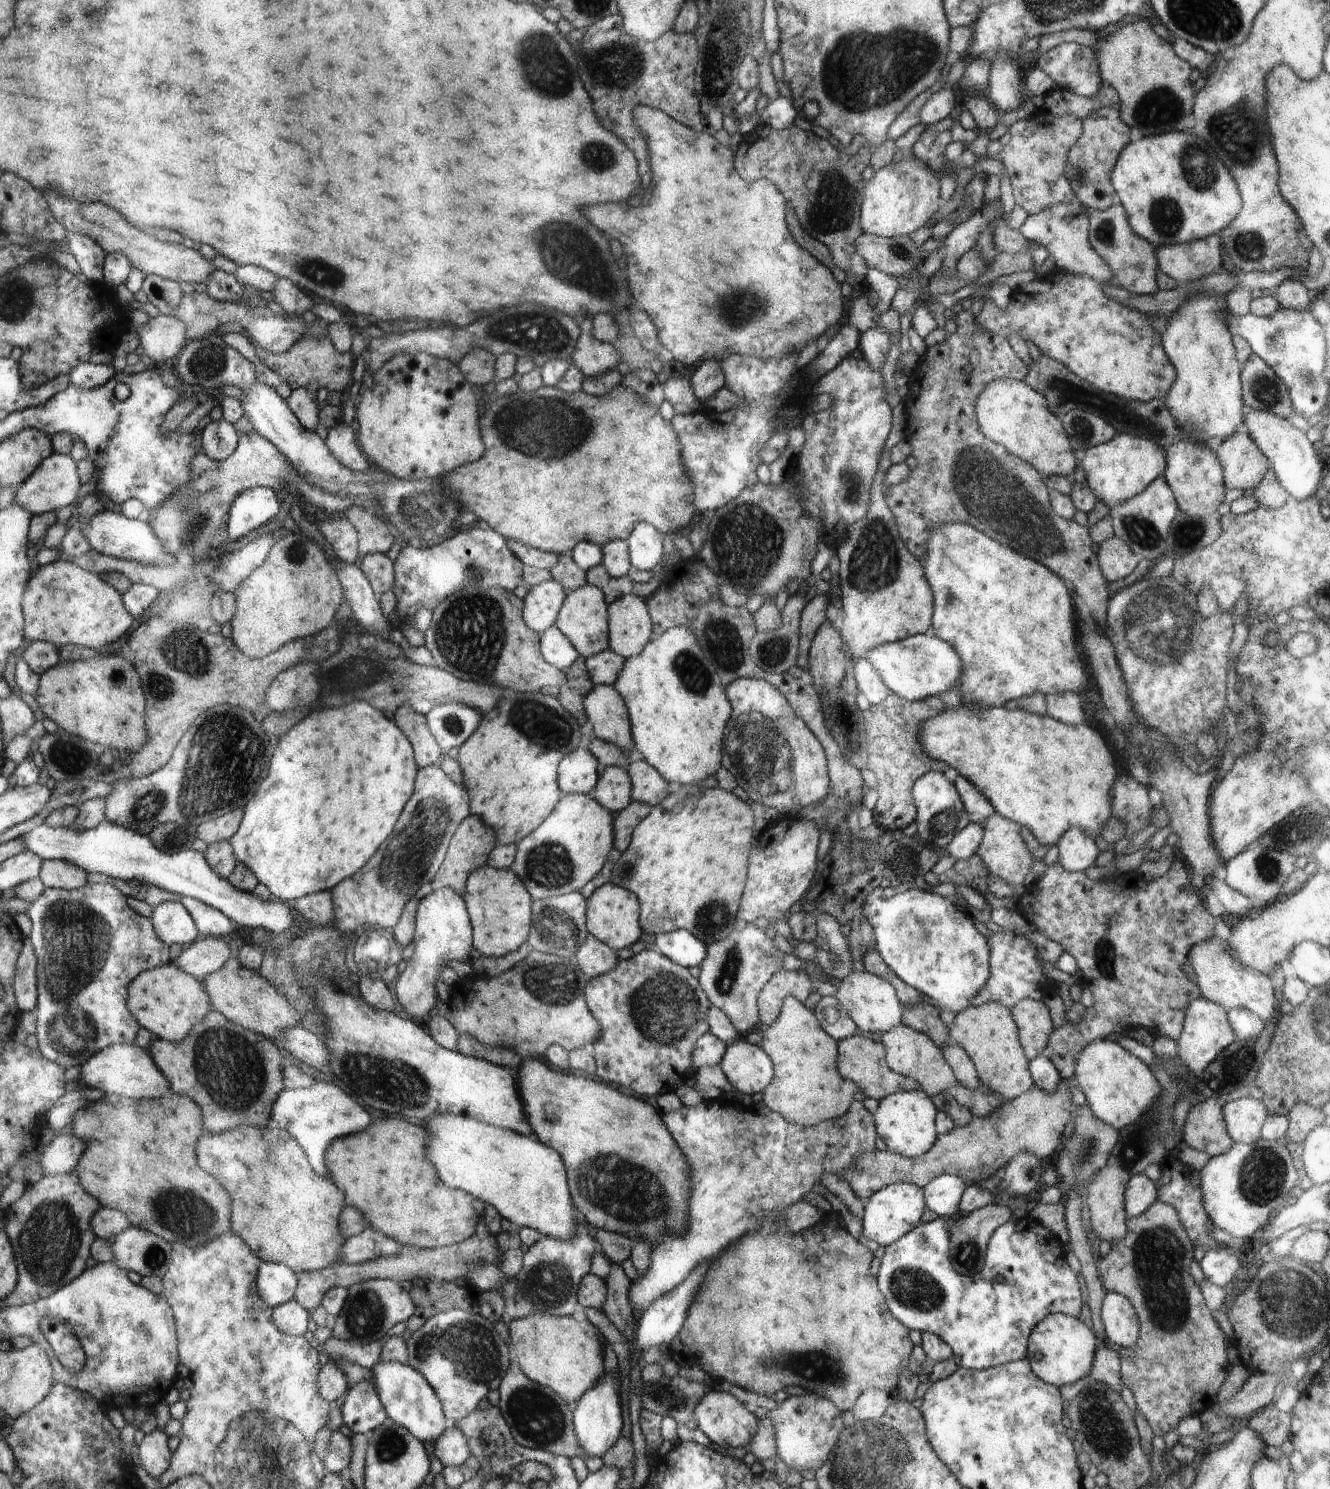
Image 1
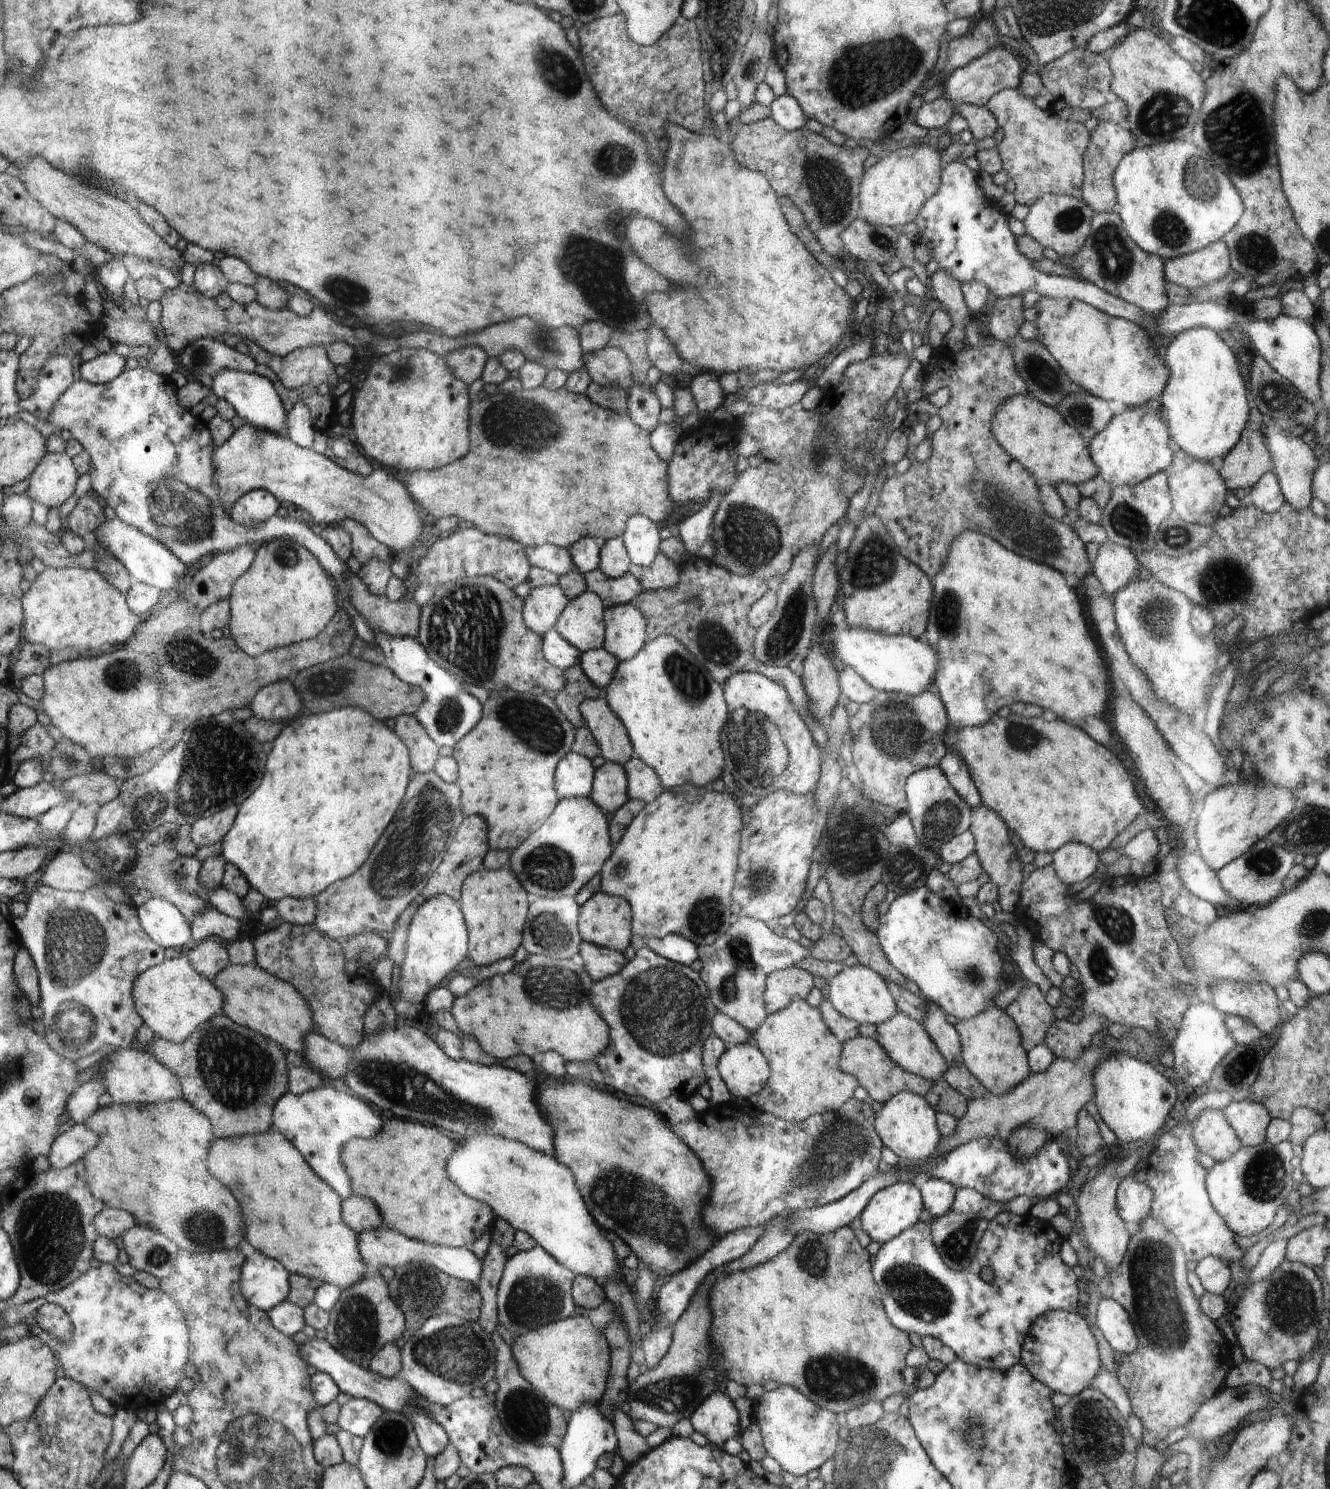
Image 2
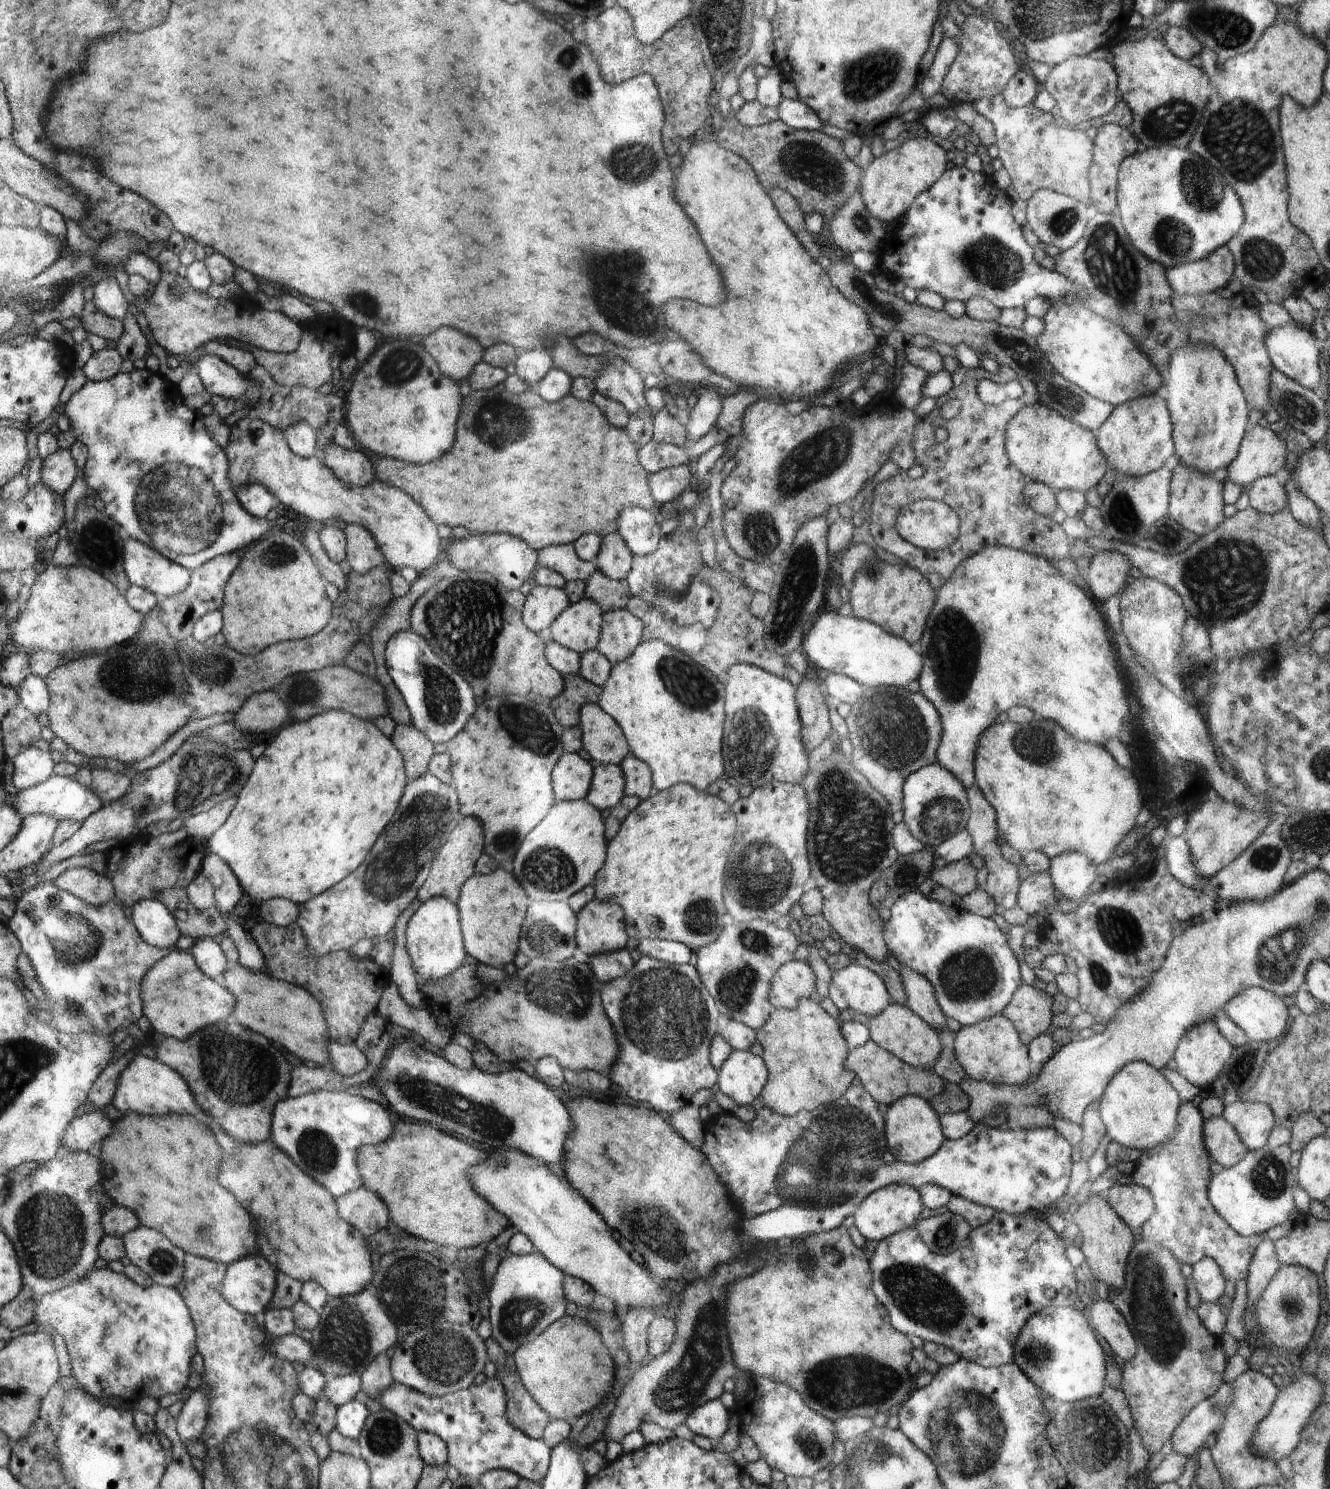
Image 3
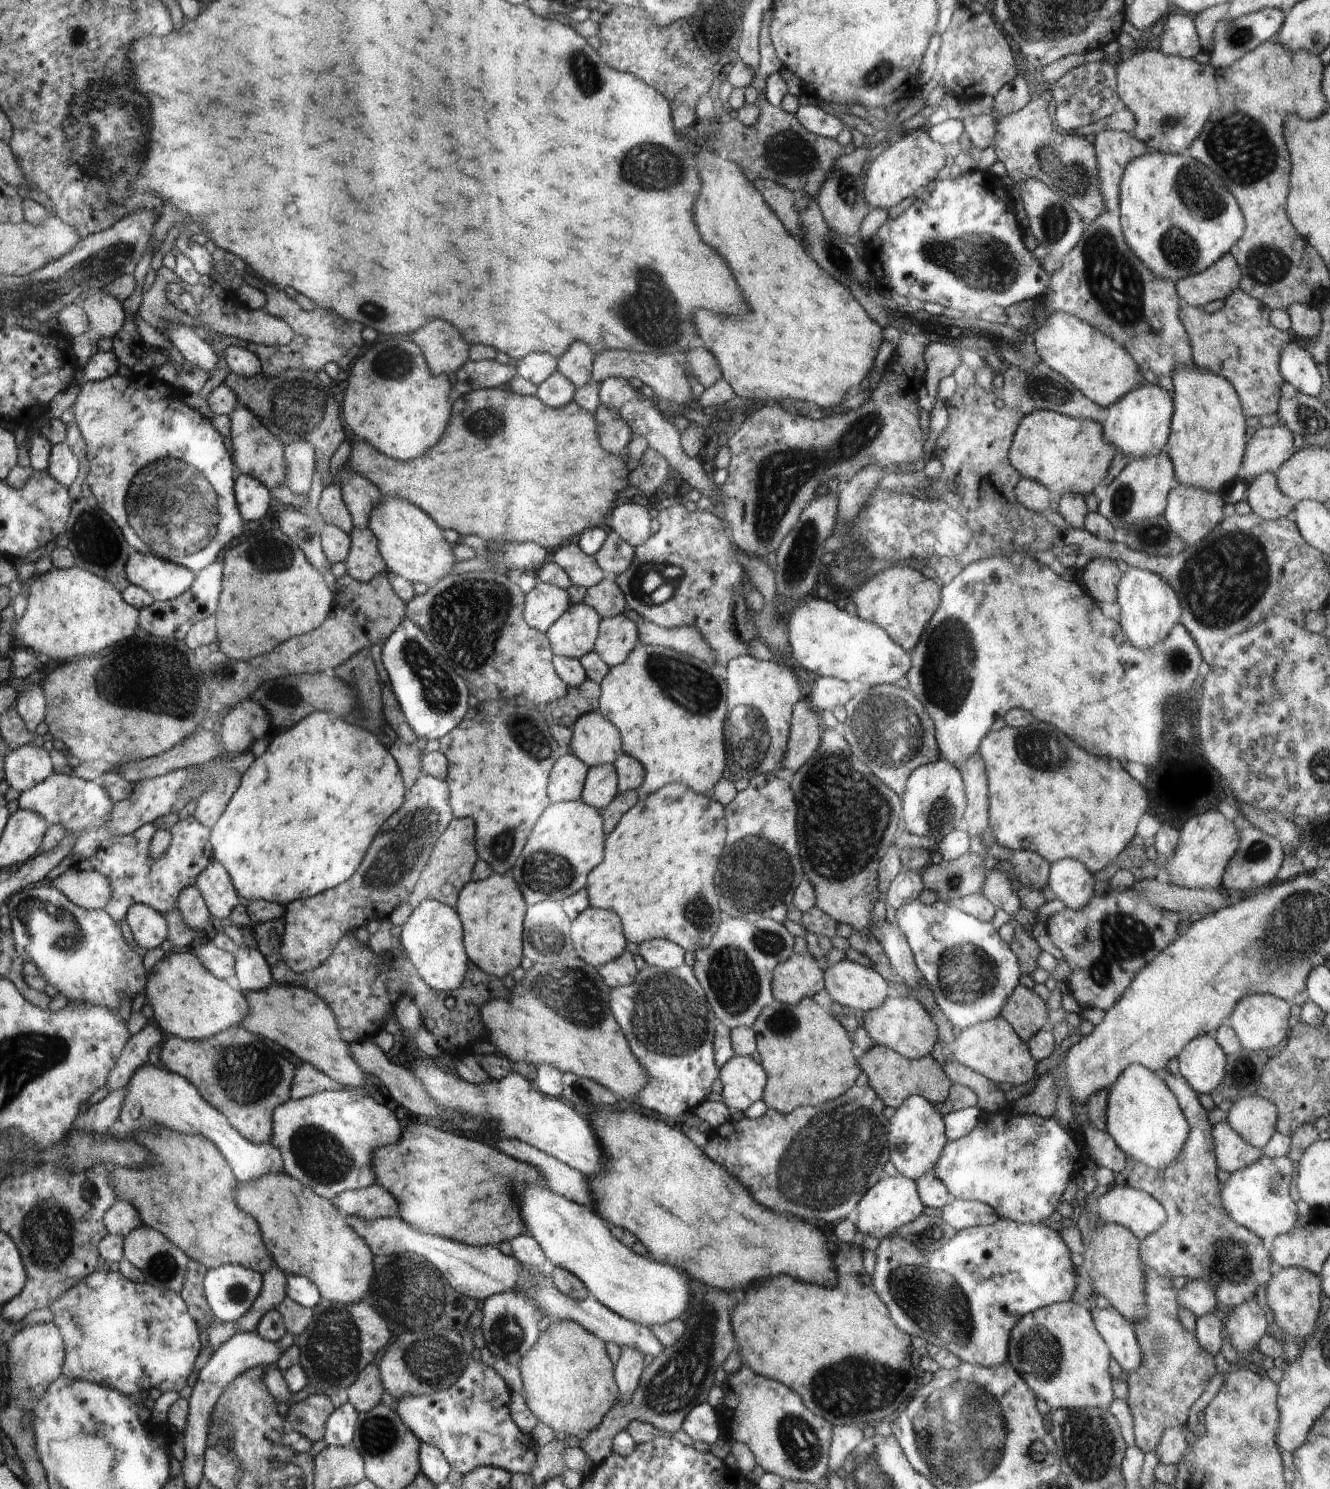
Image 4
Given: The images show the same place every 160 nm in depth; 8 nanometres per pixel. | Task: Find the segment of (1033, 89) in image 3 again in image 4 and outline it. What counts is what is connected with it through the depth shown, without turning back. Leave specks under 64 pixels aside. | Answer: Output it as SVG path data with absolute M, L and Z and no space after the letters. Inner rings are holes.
M1018 75L1014 80L1002 86L993 102L996 117L1022 110L1030 102L1030 92L1026 81L1026 78Z

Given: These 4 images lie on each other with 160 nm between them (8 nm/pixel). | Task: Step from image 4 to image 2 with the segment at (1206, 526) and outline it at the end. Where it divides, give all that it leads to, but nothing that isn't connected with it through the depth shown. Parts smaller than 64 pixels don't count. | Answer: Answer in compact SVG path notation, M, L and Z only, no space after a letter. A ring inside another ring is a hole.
M1184 452L1173 454L1170 470L1167 472L1169 493L1173 513L1187 523L1212 525L1220 517L1229 489L1217 469L1218 464L1207 460L1196 460Z

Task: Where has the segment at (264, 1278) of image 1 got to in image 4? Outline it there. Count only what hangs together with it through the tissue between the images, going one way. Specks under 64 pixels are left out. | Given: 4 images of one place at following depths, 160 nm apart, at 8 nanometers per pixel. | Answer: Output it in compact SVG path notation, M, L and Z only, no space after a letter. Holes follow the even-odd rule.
M240 1265L208 1270L203 1278L207 1303L222 1322L242 1319L263 1290L262 1273Z

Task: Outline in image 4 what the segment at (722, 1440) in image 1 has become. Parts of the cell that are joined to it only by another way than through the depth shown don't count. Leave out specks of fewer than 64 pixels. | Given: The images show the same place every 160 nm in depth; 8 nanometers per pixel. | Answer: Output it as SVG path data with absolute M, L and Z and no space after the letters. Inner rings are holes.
M708 1401L700 1403L688 1414L682 1430L693 1440L700 1440L700 1442L710 1445L714 1444L720 1436L714 1407L710 1406Z

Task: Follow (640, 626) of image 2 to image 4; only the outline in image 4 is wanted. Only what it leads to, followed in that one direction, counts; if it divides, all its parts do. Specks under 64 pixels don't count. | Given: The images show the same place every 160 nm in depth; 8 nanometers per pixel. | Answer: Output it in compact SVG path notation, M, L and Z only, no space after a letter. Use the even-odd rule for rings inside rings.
M622 613L603 620L596 652L609 667L616 666L626 660L638 640L638 625Z

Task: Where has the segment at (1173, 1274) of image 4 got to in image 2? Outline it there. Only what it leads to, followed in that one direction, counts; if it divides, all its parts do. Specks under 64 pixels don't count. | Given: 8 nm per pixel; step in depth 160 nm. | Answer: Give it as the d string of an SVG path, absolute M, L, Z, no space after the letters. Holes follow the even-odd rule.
M1185 1118L1170 1130L1158 1135L1158 1142L1153 1149L1150 1149L1144 1170L1148 1175L1146 1184L1152 1189L1153 1201L1151 1206L1151 1214L1158 1222L1162 1222L1172 1236L1185 1252L1185 1257L1190 1262L1198 1262L1205 1256L1221 1258L1228 1265L1232 1262L1242 1260L1245 1253L1236 1241L1234 1233L1228 1228L1228 1225L1222 1220L1222 1217L1216 1212L1209 1199L1205 1187L1206 1169L1197 1161L1200 1154L1195 1140L1192 1136L1192 1121L1186 1121Z

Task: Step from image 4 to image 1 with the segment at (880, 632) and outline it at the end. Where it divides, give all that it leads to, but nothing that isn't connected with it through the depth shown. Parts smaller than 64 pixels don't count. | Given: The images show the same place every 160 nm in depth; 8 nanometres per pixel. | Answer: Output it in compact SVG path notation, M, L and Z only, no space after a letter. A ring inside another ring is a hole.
M934 634L912 635L893 643L881 644L864 658L875 666L891 692L907 701L942 696L946 690L954 688L963 675L962 657L952 650L948 641Z

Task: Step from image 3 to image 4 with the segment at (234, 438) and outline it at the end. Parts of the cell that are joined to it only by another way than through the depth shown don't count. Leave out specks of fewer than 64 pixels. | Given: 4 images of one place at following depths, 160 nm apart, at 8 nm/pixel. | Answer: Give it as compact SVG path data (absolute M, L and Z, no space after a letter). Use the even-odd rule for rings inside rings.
M242 404L231 414L230 438L236 468L240 469L242 475L254 477L270 491L276 486L285 484L287 479L287 465L284 460L286 445L279 437L271 433L255 413ZM382 498L370 511L367 526L378 538L379 551L387 563L388 573L401 576L411 583L423 582L428 585L438 582L450 573L454 558L452 546L442 536L444 532L432 522L432 518L426 512L422 512L408 500Z

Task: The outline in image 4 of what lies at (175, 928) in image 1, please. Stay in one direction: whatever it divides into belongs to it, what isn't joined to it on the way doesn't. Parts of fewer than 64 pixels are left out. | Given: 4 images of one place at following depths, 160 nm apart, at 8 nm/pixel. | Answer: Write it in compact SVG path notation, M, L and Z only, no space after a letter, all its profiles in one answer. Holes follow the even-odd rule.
M144 903L133 904L127 910L127 922L137 945L142 950L152 950L166 941L166 917Z

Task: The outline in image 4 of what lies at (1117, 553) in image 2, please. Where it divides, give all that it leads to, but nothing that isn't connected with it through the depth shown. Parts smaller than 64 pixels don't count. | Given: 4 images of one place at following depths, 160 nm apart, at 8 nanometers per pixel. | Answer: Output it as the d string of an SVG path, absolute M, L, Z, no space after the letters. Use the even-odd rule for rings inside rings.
M1096 558L1083 569L1082 578L1086 592L1092 594L1094 600L1100 604L1117 601L1117 584L1122 575L1115 561L1110 558Z

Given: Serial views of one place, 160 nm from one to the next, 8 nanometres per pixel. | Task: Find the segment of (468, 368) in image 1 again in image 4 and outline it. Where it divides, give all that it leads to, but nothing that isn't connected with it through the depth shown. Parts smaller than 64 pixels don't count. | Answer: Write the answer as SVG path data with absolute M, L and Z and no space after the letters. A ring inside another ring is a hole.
M434 320L420 328L412 340L422 349L432 373L438 375L456 374L470 359L470 348L462 340L460 332L444 320Z

